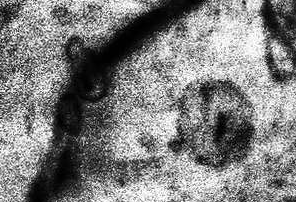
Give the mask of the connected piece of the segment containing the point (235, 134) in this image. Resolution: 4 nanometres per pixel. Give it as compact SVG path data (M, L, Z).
M202 83L202 87L186 91L186 99L182 99L182 147L202 167L238 163L246 155L246 147L250 147L250 103L242 99L242 91L230 87L230 83Z

